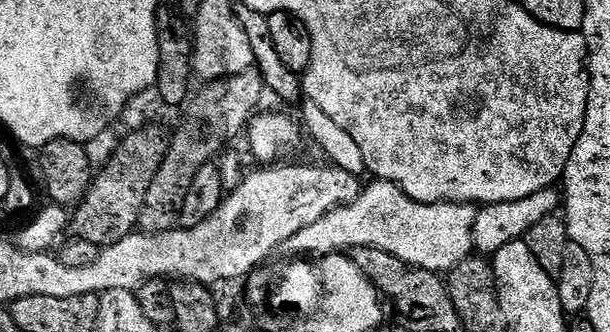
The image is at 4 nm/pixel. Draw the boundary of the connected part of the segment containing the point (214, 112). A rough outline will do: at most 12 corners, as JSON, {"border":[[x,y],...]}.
{"border":[[254,68],[191,95],[139,229],[177,229],[198,172],[266,98]]}

